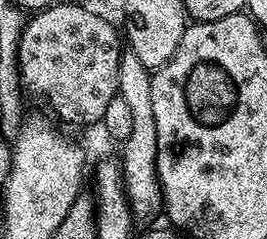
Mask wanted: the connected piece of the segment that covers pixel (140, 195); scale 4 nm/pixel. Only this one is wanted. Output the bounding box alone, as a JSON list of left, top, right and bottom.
[119,49,163,220]

